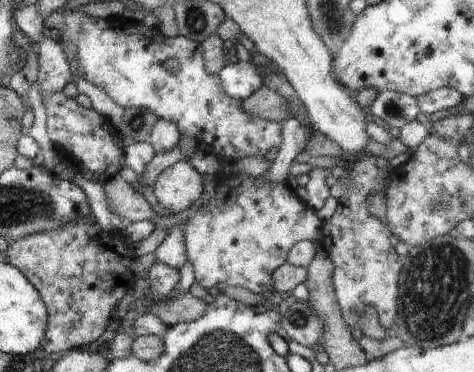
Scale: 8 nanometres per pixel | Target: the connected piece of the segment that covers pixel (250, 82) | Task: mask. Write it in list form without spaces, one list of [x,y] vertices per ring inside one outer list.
[[[252,61],[224,65],[217,74],[221,87],[230,98],[243,101],[263,85],[263,78]]]

